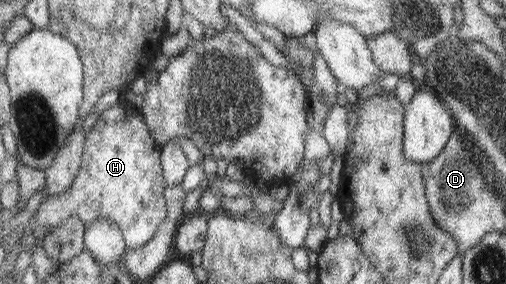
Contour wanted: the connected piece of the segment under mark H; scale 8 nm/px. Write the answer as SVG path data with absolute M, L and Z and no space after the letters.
M113 105L103 111L95 125L87 131L81 171L72 188L58 196L48 196L43 199L33 221L35 225L45 225L45 227L49 225L53 228L61 220L71 216L79 216L85 221L85 225L95 224L101 218L111 218L111 221L121 226L127 247L141 248L155 237L159 226L167 219L169 209L165 203L165 191L163 191L166 185L162 149L159 150L159 144L153 137L144 114L137 108L123 109L123 107Z

